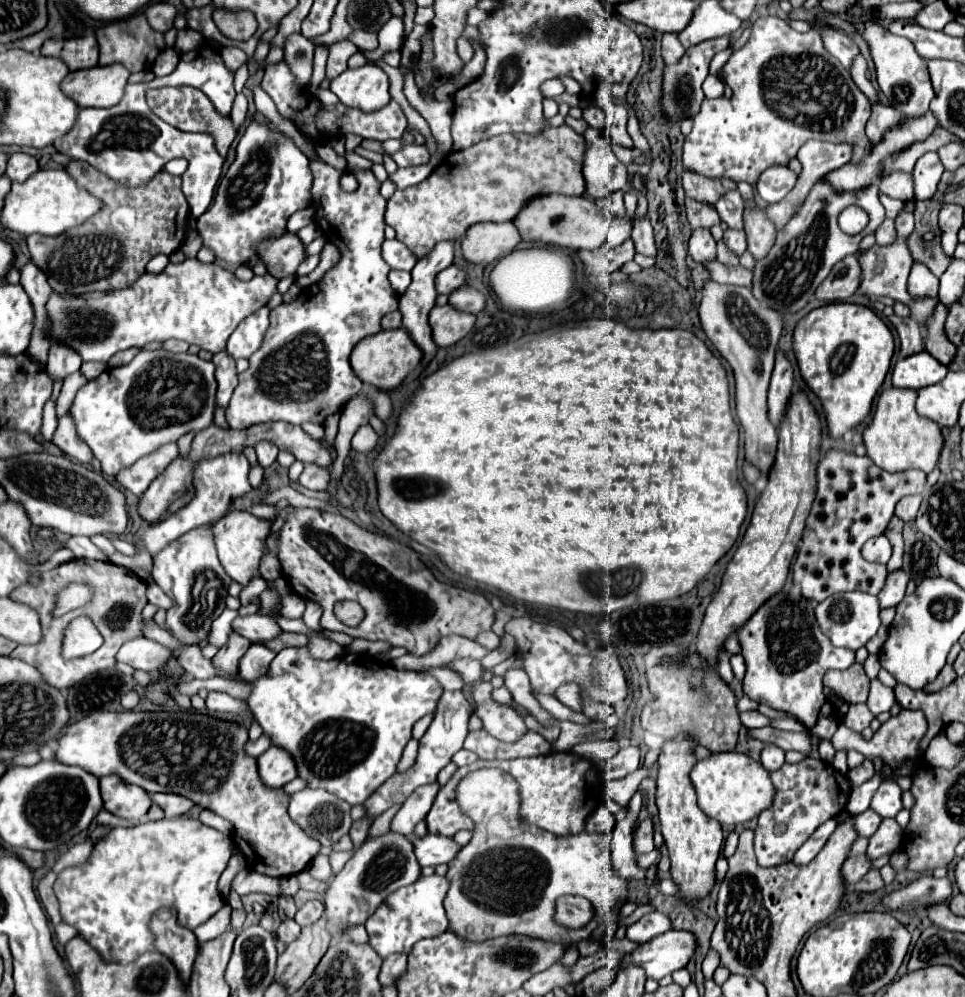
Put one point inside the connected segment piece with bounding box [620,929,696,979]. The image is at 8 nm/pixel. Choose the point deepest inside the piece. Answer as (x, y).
(664, 954)

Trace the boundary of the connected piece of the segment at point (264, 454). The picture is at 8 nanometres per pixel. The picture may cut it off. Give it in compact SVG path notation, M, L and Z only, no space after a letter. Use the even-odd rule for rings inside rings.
M260 441L256 445L256 453L258 453L258 463L262 467L270 467L274 461L276 461L276 455L278 455L278 447L274 443L268 443L268 441Z

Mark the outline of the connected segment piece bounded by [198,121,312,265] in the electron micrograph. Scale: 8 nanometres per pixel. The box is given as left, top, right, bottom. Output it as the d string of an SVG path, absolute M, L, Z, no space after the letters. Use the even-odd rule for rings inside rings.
M252 121L238 143L234 163L216 187L212 205L198 219L204 245L216 253L216 259L238 265L246 263L254 255L254 245L260 239L282 235L288 217L312 203L310 187L308 157L294 145L292 137Z

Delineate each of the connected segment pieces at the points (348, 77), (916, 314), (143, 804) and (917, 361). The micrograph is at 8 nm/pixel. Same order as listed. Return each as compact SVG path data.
M372 63L358 69L346 69L330 83L330 91L342 105L358 107L360 111L378 111L390 101L388 75Z
M902 210L900 218L896 219L896 241L890 245L872 245L866 251L860 251L860 265L862 265L862 283L860 283L860 291L866 293L868 297L880 297L880 295L888 295L894 301L900 301L904 305L910 307L912 317L924 327L926 319L930 319L934 315L934 309L938 305L936 297L926 297L926 299L916 299L914 295L908 293L908 275L912 269L912 253L908 249L908 237L914 231L915 219L912 213Z
M110 775L110 777L102 777L100 779L100 793L102 793L102 801L104 801L104 809L130 819L130 821L138 821L142 819L150 805L150 793L144 791L138 785L128 785L124 783L118 775Z
M920 351L918 355L898 359L892 371L892 385L922 389L942 381L946 373L948 373L946 365L936 361L928 351Z

